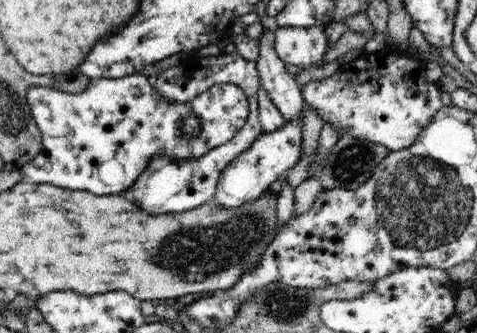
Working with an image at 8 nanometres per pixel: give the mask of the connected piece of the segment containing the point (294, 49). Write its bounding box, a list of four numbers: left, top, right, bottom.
[275,27,328,66]

